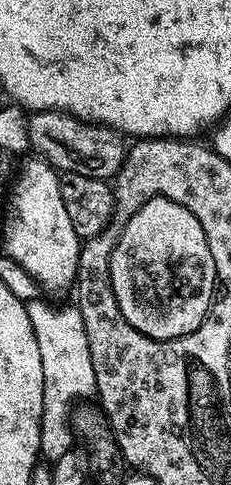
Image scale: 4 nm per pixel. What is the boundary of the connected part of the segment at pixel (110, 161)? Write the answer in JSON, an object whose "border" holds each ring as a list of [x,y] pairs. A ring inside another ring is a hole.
{"border":[[[34,111],[26,120],[29,148],[56,168],[57,172],[82,173],[86,177],[108,181],[125,161],[125,140],[111,128],[85,123],[60,111]]]}

